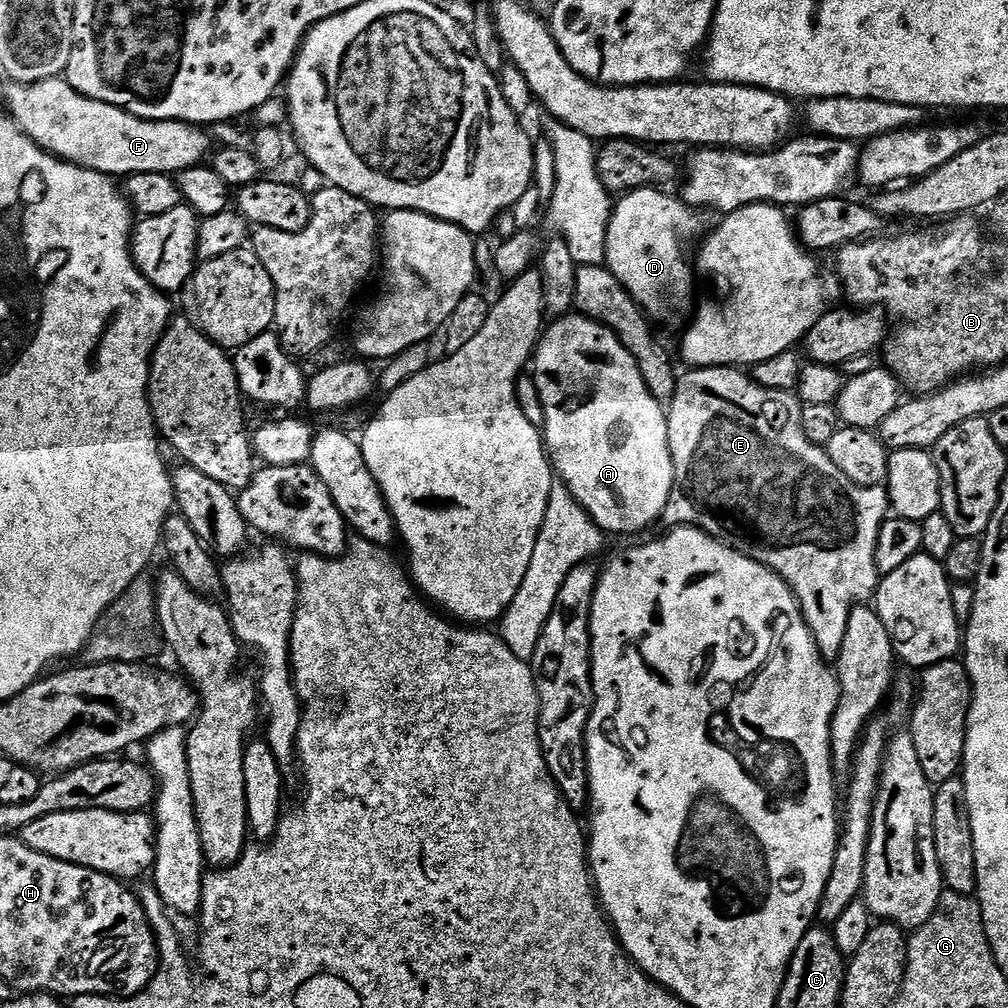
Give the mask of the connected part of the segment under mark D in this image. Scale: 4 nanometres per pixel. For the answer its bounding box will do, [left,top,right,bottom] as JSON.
[604,186,705,324]

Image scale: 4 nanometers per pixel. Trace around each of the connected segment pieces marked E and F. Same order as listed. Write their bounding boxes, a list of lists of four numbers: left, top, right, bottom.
[[662,366,890,662],[4,79,209,178]]

